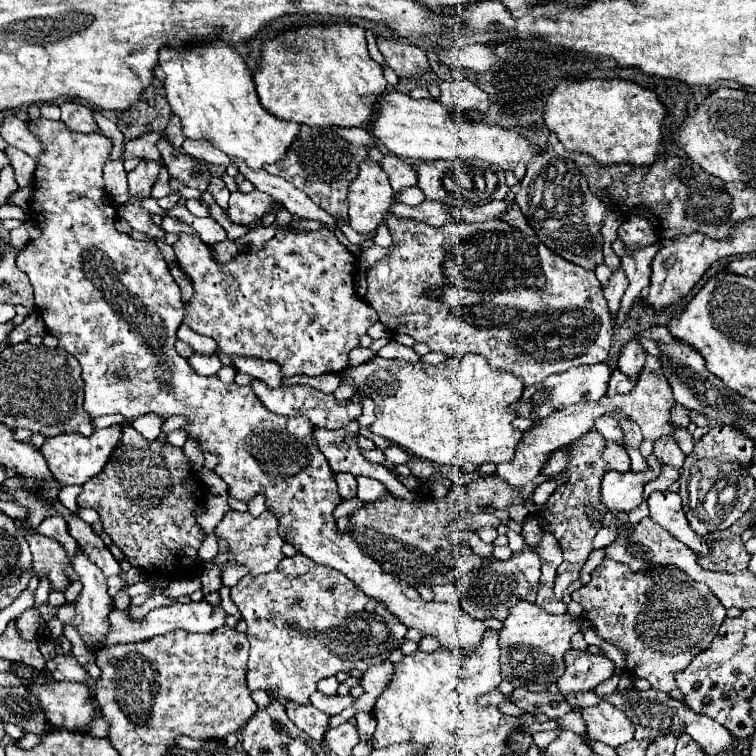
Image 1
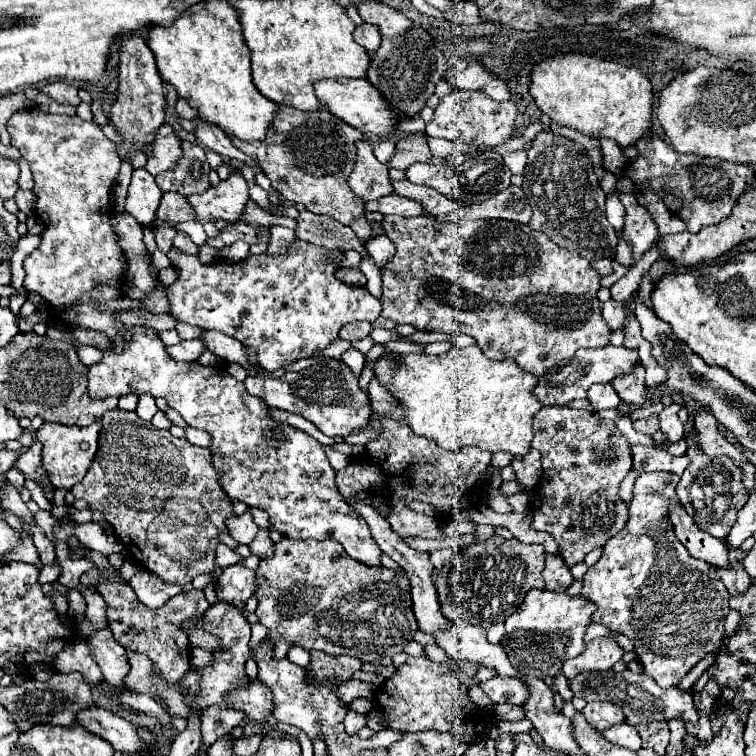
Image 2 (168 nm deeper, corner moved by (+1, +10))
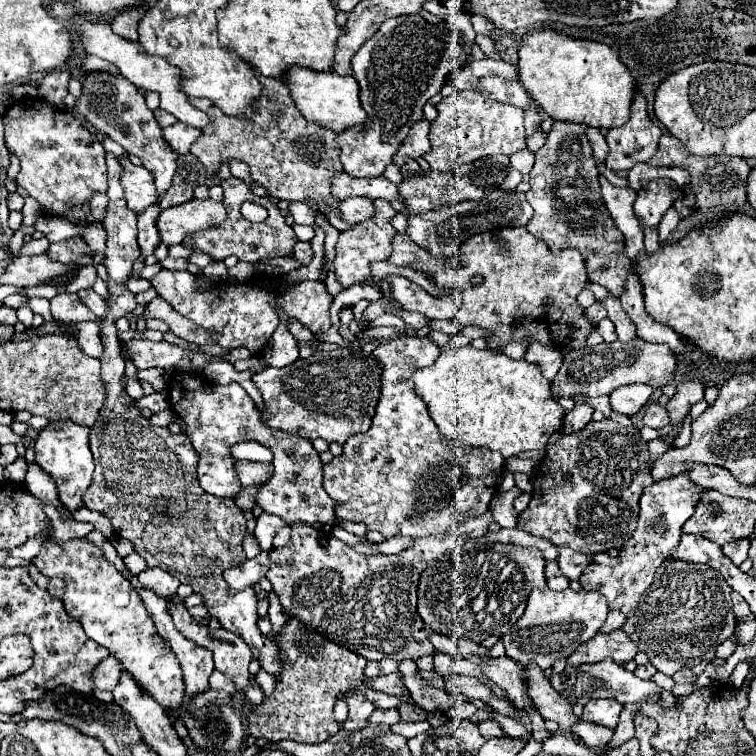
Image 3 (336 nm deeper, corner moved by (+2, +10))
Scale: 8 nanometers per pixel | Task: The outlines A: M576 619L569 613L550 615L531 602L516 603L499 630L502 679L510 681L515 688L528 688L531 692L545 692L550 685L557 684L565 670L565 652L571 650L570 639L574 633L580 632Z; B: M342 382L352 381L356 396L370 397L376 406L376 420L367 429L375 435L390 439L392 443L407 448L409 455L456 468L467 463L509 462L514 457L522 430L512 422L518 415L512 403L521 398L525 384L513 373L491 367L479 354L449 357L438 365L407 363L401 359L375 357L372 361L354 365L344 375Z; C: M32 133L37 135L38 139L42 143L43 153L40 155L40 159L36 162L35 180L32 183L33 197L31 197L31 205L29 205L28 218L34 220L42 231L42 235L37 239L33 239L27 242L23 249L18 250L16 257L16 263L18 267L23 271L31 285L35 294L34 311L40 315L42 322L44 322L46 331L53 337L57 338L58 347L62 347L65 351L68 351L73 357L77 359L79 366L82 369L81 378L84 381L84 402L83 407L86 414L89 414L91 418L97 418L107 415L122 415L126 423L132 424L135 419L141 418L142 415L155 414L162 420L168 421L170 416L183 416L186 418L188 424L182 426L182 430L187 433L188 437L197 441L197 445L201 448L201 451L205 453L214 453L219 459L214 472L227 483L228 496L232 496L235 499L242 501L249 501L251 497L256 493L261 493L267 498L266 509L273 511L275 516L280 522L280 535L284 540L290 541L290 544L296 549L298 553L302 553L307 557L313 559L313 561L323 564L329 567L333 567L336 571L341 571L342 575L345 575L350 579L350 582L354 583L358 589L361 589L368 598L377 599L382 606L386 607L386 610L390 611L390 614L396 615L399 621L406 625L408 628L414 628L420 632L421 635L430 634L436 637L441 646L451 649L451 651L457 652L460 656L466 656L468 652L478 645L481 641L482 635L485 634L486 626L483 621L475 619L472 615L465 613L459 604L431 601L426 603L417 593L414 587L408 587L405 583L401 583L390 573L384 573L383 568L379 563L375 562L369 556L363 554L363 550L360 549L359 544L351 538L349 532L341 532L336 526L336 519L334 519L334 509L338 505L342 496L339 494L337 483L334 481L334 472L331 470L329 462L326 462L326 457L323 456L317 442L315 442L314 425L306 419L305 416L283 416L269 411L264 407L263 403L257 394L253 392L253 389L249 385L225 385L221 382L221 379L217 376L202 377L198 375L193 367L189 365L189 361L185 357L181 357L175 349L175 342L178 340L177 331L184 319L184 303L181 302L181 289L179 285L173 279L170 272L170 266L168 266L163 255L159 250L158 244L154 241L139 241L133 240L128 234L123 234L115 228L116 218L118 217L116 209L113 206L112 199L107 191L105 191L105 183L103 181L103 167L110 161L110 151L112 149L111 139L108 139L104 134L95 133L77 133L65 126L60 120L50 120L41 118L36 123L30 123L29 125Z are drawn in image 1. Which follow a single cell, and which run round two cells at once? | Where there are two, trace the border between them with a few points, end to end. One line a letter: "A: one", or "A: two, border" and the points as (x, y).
A: one
B: one
C: one

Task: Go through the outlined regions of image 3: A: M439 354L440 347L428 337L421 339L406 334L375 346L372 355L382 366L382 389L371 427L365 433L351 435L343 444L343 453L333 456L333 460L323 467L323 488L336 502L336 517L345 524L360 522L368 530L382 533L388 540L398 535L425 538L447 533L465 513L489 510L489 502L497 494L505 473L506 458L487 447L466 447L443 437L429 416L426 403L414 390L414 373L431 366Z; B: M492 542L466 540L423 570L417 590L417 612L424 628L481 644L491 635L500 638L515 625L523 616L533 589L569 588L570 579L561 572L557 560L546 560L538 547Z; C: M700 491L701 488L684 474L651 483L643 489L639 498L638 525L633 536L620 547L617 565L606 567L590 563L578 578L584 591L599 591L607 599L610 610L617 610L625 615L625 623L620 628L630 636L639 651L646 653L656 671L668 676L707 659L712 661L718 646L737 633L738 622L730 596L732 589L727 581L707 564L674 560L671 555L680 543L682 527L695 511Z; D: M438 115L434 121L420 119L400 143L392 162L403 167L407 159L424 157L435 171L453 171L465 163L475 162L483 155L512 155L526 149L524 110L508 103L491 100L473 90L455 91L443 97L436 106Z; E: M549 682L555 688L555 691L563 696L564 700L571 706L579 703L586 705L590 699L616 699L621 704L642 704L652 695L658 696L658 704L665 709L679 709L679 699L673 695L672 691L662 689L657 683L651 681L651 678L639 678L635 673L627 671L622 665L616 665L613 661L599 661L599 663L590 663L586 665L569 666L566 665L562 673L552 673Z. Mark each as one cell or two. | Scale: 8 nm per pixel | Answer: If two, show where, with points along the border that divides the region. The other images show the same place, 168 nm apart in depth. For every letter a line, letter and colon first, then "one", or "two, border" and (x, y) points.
A: one
B: two, border (546, 560), (544, 569), (546, 587)
C: one
D: two, border (430, 121), (429, 139), (431, 147), (424, 156)
E: one

